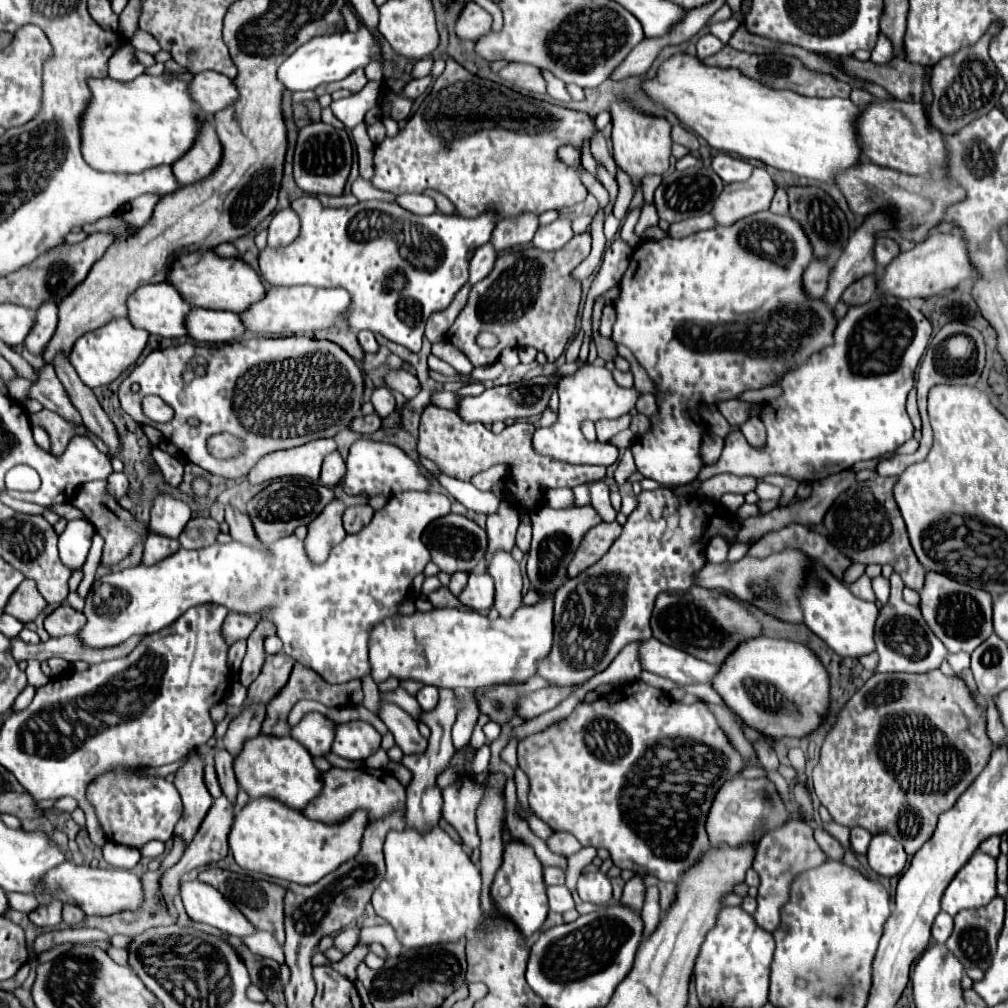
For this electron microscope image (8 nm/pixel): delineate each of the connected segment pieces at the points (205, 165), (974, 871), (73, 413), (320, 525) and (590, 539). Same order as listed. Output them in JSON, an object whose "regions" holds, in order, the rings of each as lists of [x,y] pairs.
{"regions":[[[[205,122],[205,134],[201,136],[201,142],[181,158],[181,162],[173,164],[173,174],[181,186],[191,186],[195,182],[201,182],[209,178],[221,164],[223,148],[215,134],[215,128],[211,122]]],[[[977,850],[947,886],[941,906],[955,916],[959,910],[985,906],[995,896],[995,858]]],[[[45,366],[39,370],[39,380],[33,384],[29,398],[35,398],[43,404],[43,408],[55,410],[57,414],[61,414],[67,422],[75,424],[75,426],[83,426],[81,414],[79,410],[73,406],[67,390],[63,388],[63,384],[59,382],[59,378],[55,376],[53,366]]],[[[333,498],[325,510],[309,524],[305,548],[309,558],[315,562],[323,562],[329,556],[329,550],[347,535],[342,523],[345,508],[347,506],[341,498]]],[[[601,522],[597,526],[593,526],[585,534],[581,546],[577,548],[577,554],[569,566],[569,578],[575,578],[577,574],[585,572],[589,566],[599,562],[603,558],[603,554],[611,548],[611,544],[619,532],[621,532],[619,522]]]]}

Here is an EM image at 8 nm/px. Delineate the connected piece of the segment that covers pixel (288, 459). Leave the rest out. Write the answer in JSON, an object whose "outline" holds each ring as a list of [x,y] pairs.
{"outline":[[[321,438],[305,446],[267,454],[251,468],[249,482],[261,484],[265,480],[281,478],[281,476],[307,476],[317,480],[325,456],[335,450],[337,450],[335,438]]]}

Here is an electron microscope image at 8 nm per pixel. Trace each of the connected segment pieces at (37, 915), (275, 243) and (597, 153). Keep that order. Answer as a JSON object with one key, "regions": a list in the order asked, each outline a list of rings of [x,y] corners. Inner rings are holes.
{"regions":[[[[51,900],[49,904],[39,906],[37,910],[33,910],[33,912],[29,914],[29,920],[31,920],[35,926],[49,928],[49,930],[55,930],[55,928],[63,926],[61,902],[59,902],[59,900]]],[[[285,208],[277,212],[269,224],[269,238],[267,246],[269,248],[279,248],[291,244],[299,234],[299,218],[291,208]]],[[[595,128],[595,134],[593,134],[593,142],[591,142],[591,154],[615,176],[615,172],[617,172],[617,166],[615,166],[615,162],[613,162],[613,158],[611,158],[611,154],[609,154],[609,150],[607,150],[607,140],[605,140],[605,136],[603,136],[603,132],[599,130],[599,128]]]]}

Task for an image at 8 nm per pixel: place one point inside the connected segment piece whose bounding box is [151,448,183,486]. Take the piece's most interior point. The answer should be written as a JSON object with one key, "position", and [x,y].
{"position":[169,466]}

